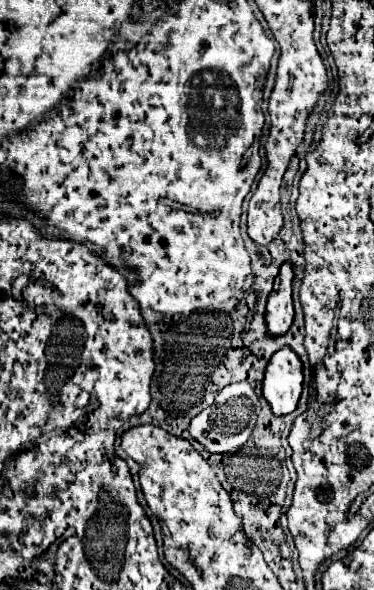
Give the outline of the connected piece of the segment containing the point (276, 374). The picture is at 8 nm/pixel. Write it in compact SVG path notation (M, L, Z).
M281 348L273 354L265 368L263 398L269 402L275 416L291 414L297 408L303 384L303 366L291 348Z

